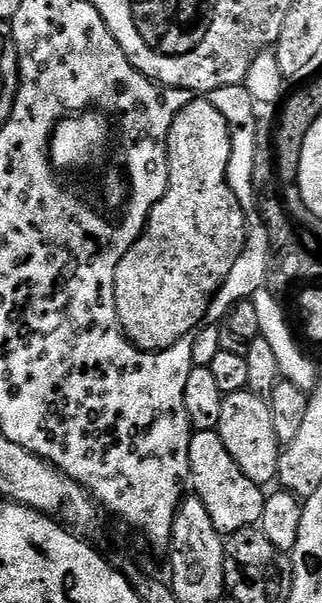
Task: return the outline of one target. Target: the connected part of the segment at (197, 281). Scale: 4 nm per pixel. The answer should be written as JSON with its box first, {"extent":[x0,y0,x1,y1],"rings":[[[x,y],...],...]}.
{"extent":[116,96,250,352],"rings":[[[204,96],[193,97],[178,112],[178,116],[174,118],[174,123],[171,124],[170,132],[168,133],[168,187],[166,188],[166,196],[162,196],[162,200],[158,200],[158,204],[153,208],[152,214],[148,218],[148,227],[130,248],[130,252],[126,252],[126,256],[122,256],[122,260],[116,269],[116,303],[118,304],[120,323],[124,329],[124,335],[133,344],[139,346],[141,350],[149,352],[165,350],[175,344],[176,341],[181,340],[187,333],[195,331],[203,323],[212,298],[215,297],[223,283],[234,274],[234,264],[242,256],[244,246],[247,244],[250,222],[238,200],[235,198],[234,192],[231,191],[230,184],[227,182],[227,164],[230,161],[230,156],[231,130],[225,116],[222,115],[222,112],[218,111],[217,106],[211,102],[211,99]]]}

